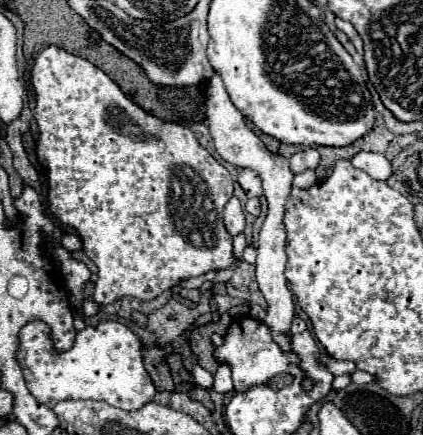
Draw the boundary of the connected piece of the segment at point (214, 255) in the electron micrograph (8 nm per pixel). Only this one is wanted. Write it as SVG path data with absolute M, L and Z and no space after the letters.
M49 45L45 47L33 65L33 89L35 89L35 113L33 119L37 121L39 127L39 139L37 139L37 157L41 167L47 173L47 183L49 183L49 209L51 213L65 225L75 227L81 241L83 241L83 251L87 253L87 257L97 265L99 269L99 279L95 283L95 293L91 299L83 301L83 315L85 317L93 317L99 313L101 305L109 305L121 297L137 297L143 301L155 299L157 295L161 295L163 291L169 291L171 287L179 285L185 279L191 277L199 277L207 271L217 271L217 269L225 269L231 267L235 263L233 253L231 253L231 235L225 231L223 225L223 207L225 203L233 197L233 179L229 175L229 171L219 165L197 141L197 137L193 135L193 131L181 123L167 123L161 121L157 117L153 117L151 113L145 113L139 105L135 105L129 97L125 97L125 93L117 87L117 83L113 83L101 69L97 69L91 61L71 55L61 47Z

